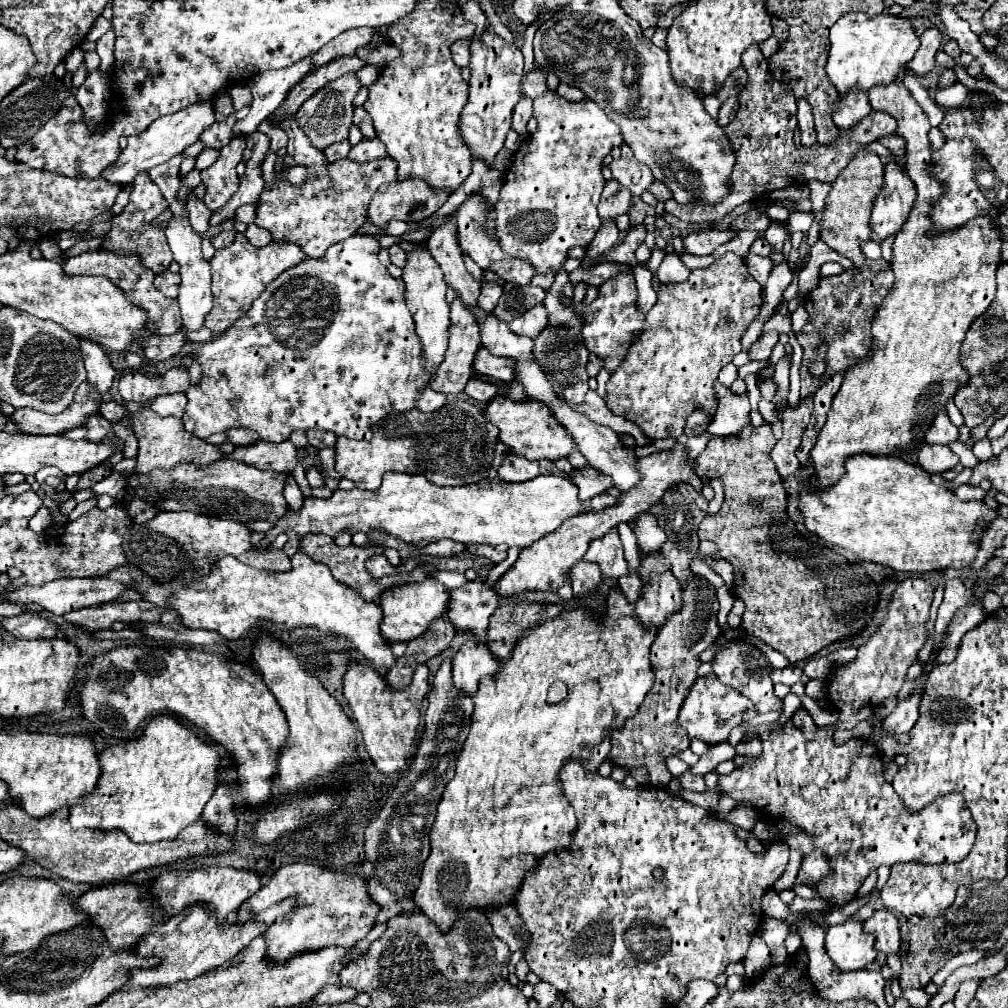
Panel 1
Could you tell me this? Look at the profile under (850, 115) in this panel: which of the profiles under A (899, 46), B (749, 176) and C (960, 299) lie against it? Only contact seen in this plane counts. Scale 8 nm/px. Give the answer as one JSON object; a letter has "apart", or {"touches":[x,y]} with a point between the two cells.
{"A":{"touches":[854,89]},"B":{"touches":[856,123]},"C":{"touches":[869,101]}}

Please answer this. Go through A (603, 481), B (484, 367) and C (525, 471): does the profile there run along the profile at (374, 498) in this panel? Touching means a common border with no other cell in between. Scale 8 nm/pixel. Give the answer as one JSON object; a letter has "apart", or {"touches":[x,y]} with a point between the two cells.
{"A":{"touches":[577,491]},"B":"apart","C":{"touches":[518,482]}}

